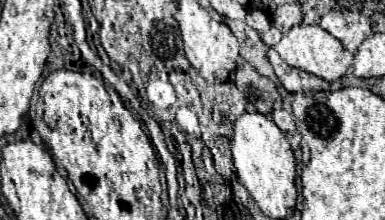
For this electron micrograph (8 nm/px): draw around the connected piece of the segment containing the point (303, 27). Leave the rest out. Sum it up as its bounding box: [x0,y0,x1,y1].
[274,24,352,82]

